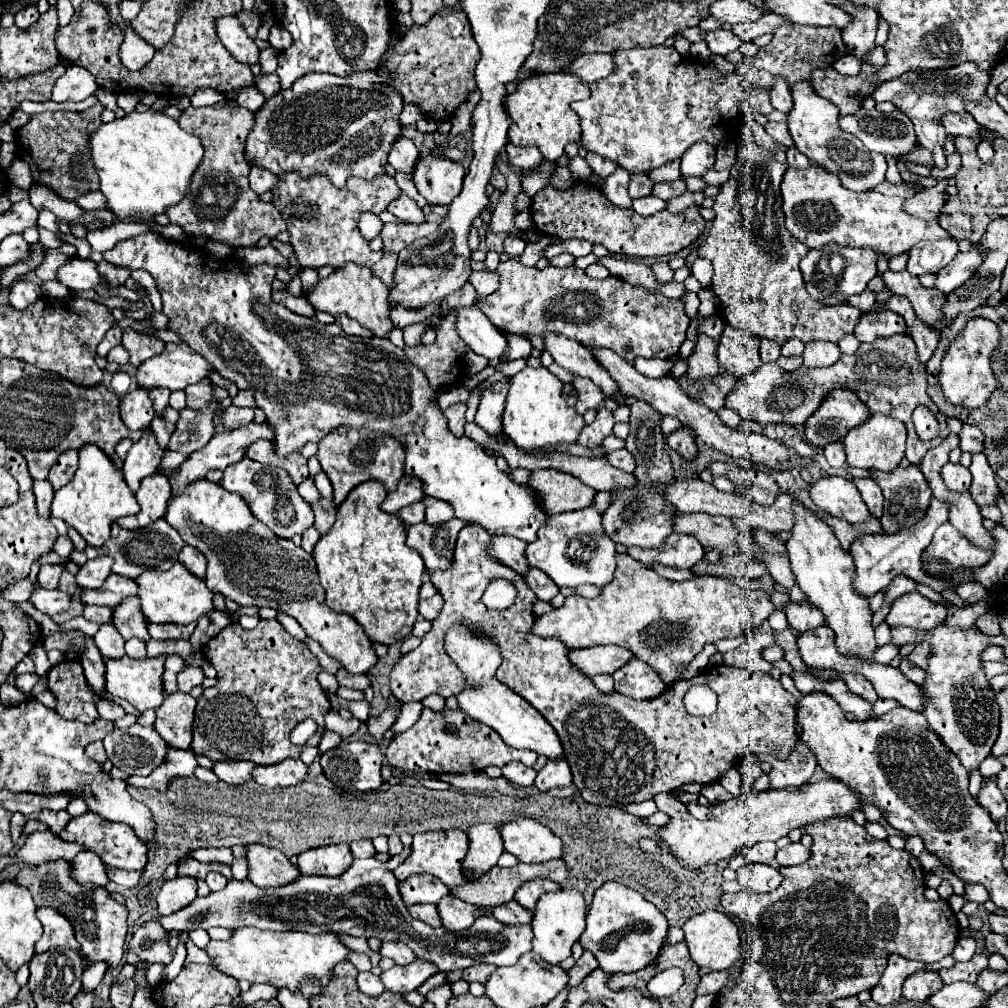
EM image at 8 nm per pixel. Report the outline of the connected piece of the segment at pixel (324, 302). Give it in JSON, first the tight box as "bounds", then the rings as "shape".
{"bounds":[306,264,394,338],"shape":[[[346,264],[344,268],[332,272],[328,278],[318,280],[316,288],[310,294],[306,294],[306,298],[316,310],[328,312],[332,316],[338,316],[338,314],[352,316],[364,328],[372,330],[374,336],[388,338],[388,332],[394,330],[394,324],[390,320],[392,306],[388,304],[388,292],[390,290],[386,288],[386,284],[380,278],[372,276],[372,272],[368,272],[368,268],[360,268],[358,264]]]}

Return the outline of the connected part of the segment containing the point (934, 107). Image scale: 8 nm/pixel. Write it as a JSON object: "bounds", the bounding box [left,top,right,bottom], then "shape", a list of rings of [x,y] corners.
{"bounds":[872,64,990,168],"shape":[[[962,64],[948,70],[932,70],[932,72],[906,72],[898,80],[884,82],[872,98],[876,102],[892,102],[896,108],[908,114],[908,118],[914,124],[918,144],[928,148],[934,156],[934,164],[938,168],[946,168],[946,152],[944,152],[944,140],[948,138],[944,128],[938,124],[938,118],[948,112],[964,112],[966,100],[980,100],[986,92],[986,86],[990,82],[990,74],[976,70],[974,64]]]}

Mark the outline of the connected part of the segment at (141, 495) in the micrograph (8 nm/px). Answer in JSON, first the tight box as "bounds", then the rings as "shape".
{"bounds":[116,474,172,530],"shape":[[[152,474],[140,482],[140,488],[136,492],[136,500],[140,504],[140,514],[120,518],[116,524],[126,530],[138,530],[154,524],[158,518],[166,512],[166,502],[172,494],[172,486],[166,476]]]}

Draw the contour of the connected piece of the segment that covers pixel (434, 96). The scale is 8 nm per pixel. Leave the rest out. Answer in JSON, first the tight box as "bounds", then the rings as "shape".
{"bounds":[378,8,480,120],"shape":[[[440,8],[428,24],[410,26],[392,48],[384,54],[384,64],[378,72],[384,72],[392,80],[392,88],[404,96],[406,104],[416,104],[424,116],[434,120],[448,120],[456,108],[468,100],[476,90],[474,68],[480,60],[480,48],[472,40],[468,18],[462,10]]]}

